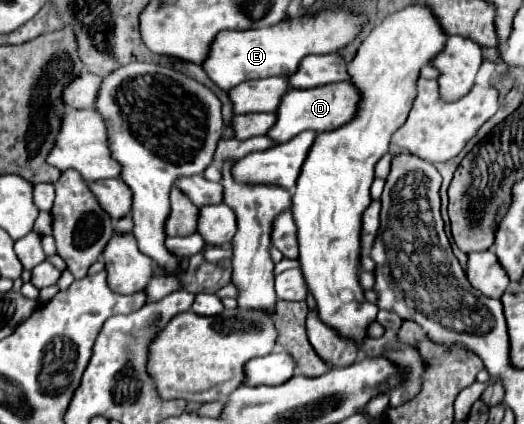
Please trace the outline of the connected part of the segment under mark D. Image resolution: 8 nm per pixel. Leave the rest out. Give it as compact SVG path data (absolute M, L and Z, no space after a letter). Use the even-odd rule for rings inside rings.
M349 82L325 84L307 90L289 90L287 94L283 94L283 102L279 102L279 110L275 110L277 120L275 126L271 126L271 130L267 132L267 136L275 138L275 142L287 142L305 130L315 130L315 132L335 130L353 118L357 110L357 102L359 102L359 92Z

